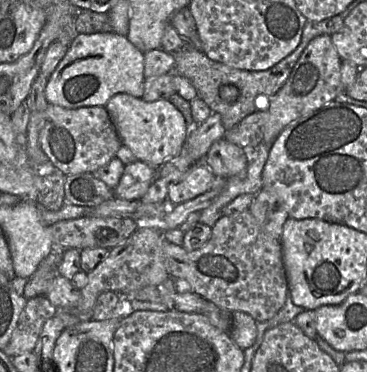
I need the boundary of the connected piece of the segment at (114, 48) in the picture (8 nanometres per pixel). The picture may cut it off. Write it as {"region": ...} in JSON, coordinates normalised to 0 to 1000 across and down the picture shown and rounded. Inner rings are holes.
{"region":[[[311,86],[213,91],[131,212],[125,269],[134,280],[199,293],[286,285],[322,250],[384,263],[395,223],[392,148],[343,97]]]}

